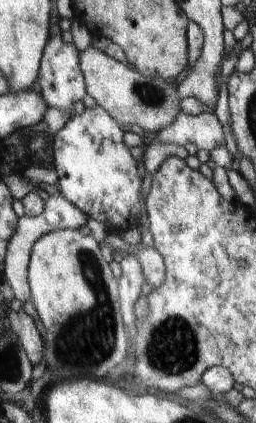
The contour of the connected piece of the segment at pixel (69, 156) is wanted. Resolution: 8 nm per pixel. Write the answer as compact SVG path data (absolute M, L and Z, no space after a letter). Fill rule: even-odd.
M101 107L86 109L81 115L73 115L61 131L54 135L50 151L52 165L57 173L59 184L56 190L80 212L105 225L107 233L122 235L130 228L138 228L143 209L141 195L142 180L137 174L137 162L130 155L124 143L122 127L117 124Z

